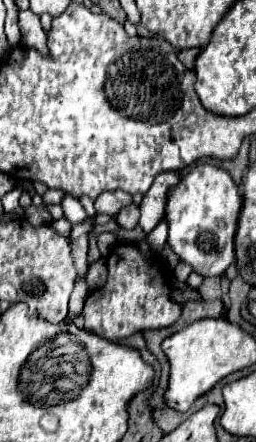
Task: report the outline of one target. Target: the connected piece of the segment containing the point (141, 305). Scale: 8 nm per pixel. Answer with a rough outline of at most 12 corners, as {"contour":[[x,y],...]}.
{"contour":[[135,246],[108,256],[85,330],[115,342],[171,326],[168,275]]}

